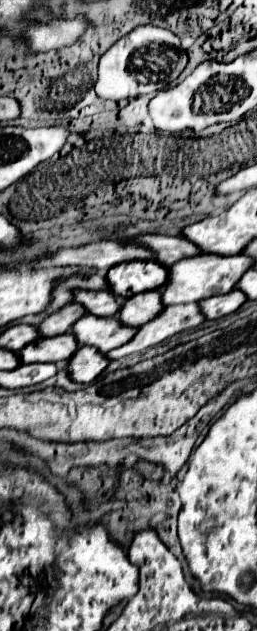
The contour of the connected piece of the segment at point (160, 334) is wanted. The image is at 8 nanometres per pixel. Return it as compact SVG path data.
M188 303L188 305L170 305L162 309L162 315L150 319L150 323L144 323L138 329L138 335L134 335L134 339L130 339L130 343L108 351L106 357L108 359L120 359L132 353L140 353L180 331L186 329L194 329L200 323L204 323L204 317L200 315L198 303Z

